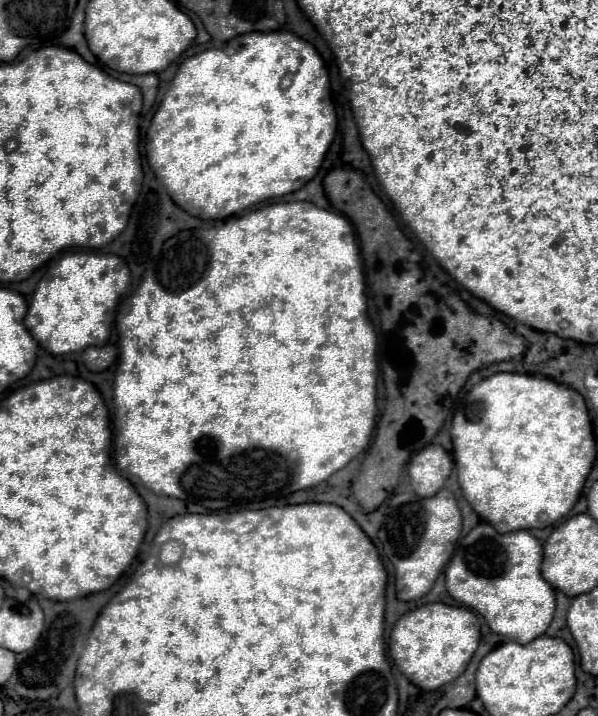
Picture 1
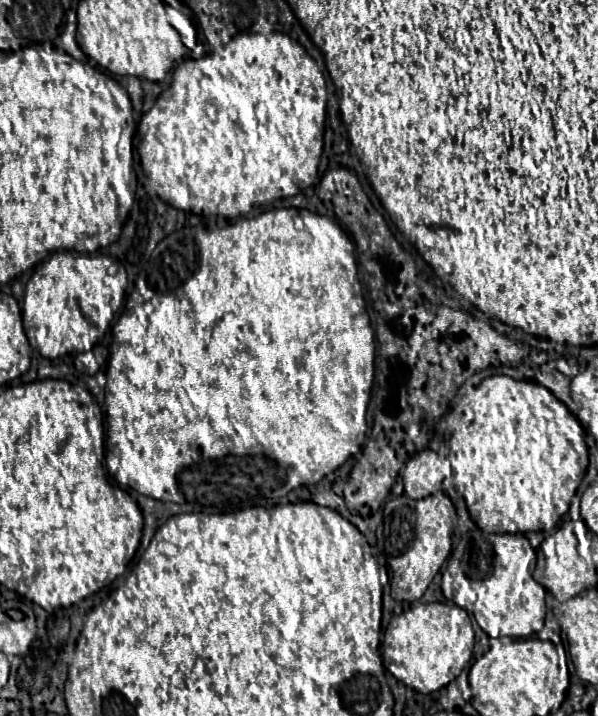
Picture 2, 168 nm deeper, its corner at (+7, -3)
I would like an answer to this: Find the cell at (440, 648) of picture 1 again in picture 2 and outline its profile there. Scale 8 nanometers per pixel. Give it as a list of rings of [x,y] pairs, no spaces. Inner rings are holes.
[[[432,602],[414,604],[390,620],[382,640],[382,654],[396,680],[420,694],[430,694],[450,684],[462,672],[464,664],[472,658],[472,646],[474,628],[466,610],[456,604]]]

